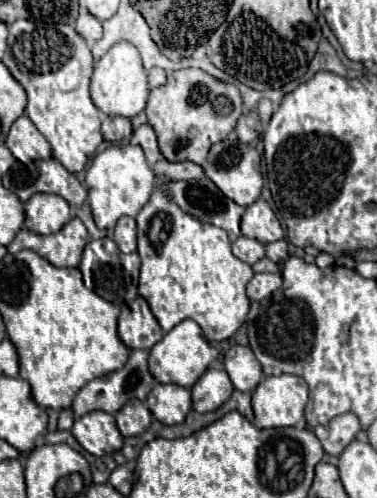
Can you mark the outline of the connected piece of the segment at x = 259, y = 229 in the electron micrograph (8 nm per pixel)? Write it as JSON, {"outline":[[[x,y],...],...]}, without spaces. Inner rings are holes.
{"outline":[[[256,200],[252,206],[246,208],[240,228],[246,238],[260,240],[262,244],[276,242],[276,240],[284,238],[278,218],[274,216],[274,212],[270,210],[270,206],[264,200]]]}

